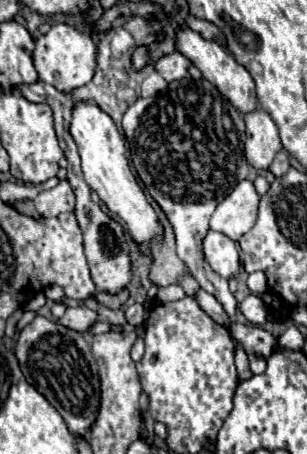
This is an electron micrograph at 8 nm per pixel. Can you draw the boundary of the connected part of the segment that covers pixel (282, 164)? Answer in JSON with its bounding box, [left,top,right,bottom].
[270,151,290,177]

